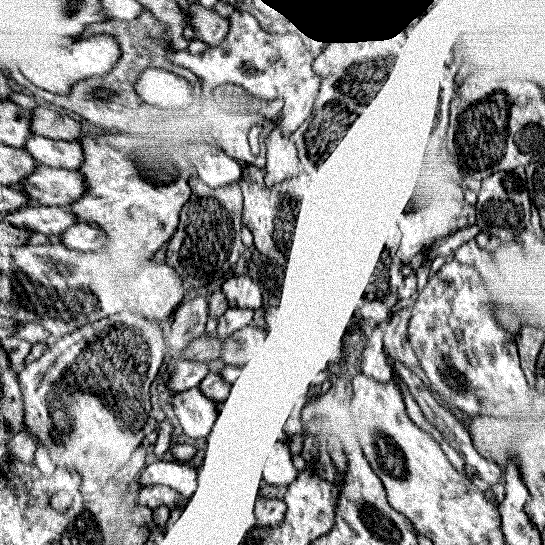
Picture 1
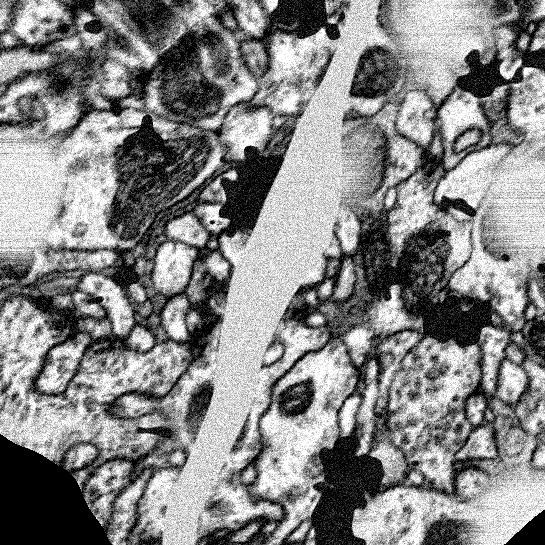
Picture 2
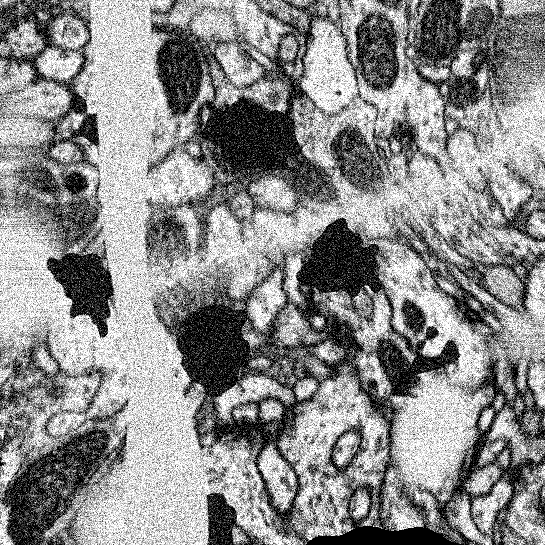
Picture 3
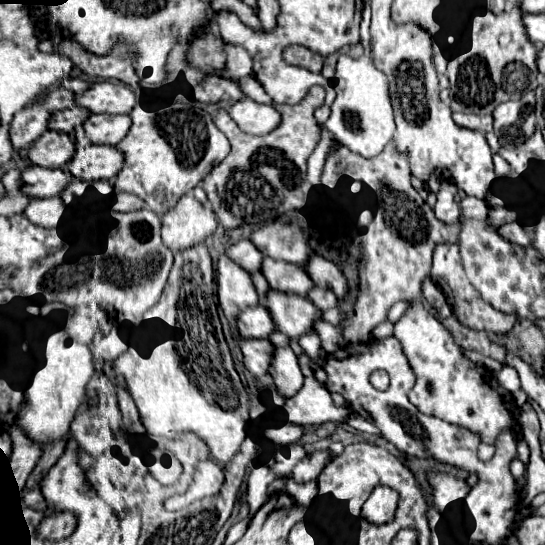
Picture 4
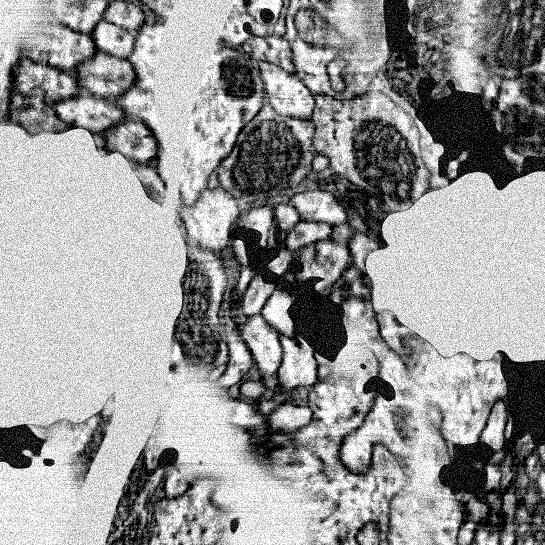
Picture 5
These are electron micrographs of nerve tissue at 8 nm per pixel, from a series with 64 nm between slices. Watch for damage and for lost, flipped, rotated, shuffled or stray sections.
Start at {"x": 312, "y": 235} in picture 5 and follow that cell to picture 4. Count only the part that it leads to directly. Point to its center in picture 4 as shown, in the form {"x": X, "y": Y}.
{"x": 282, "y": 276}

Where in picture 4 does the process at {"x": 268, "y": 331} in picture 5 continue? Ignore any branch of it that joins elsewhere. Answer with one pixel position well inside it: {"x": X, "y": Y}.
{"x": 285, "y": 373}

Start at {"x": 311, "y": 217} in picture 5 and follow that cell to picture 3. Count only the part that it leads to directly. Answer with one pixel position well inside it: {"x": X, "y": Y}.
{"x": 273, "y": 191}

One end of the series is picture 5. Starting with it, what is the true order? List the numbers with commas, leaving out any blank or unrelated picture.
5, 1, 2, 3, 4

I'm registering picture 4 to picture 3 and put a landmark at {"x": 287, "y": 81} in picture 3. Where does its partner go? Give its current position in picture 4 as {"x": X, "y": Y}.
{"x": 315, "y": 125}

